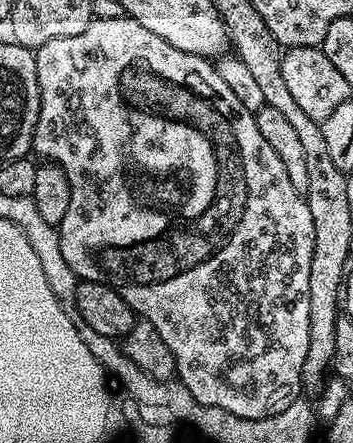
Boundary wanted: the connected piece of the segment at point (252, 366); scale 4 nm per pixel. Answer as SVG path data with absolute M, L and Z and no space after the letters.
M130 16L93 19L87 26L87 30L83 30L83 34L71 34L71 38L51 38L43 42L41 48L36 49L35 55L37 57L37 81L39 82L39 118L35 122L32 151L38 152L42 156L40 158L42 161L61 168L63 174L67 174L67 182L71 186L71 206L67 206L67 214L63 214L63 222L59 226L61 234L59 250L63 250L63 259L67 261L67 266L71 266L78 281L90 280L111 286L111 290L119 293L123 302L127 302L127 306L131 306L140 319L151 322L151 326L159 330L159 338L167 342L167 350L171 350L177 363L176 379L187 390L191 390L191 398L195 398L202 406L215 406L239 418L267 418L271 414L279 414L287 410L287 406L291 406L291 402L295 402L302 395L301 375L303 374L303 360L307 356L308 326L311 324L308 317L310 313L308 290L310 289L312 252L315 250L315 231L304 195L297 192L295 186L291 186L291 178L287 178L287 170L283 170L283 162L279 162L279 154L275 154L275 150L267 146L263 134L259 134L256 115L249 112L247 106L243 106L243 102L235 98L235 94L231 94L231 89L223 83L223 78L219 78L216 67L206 57L175 50L171 42L163 42L159 34L151 34L147 26L139 26L139 22L135 22Z

